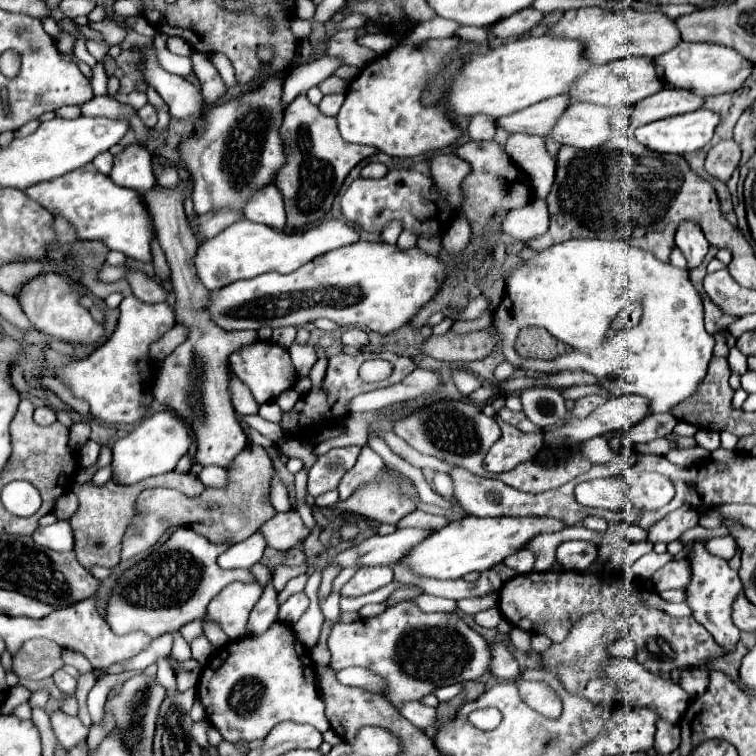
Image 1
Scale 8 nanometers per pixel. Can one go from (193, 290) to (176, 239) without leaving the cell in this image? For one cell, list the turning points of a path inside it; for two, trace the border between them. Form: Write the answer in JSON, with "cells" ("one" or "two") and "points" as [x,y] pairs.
{"cells":"one","points":[[182,265]]}

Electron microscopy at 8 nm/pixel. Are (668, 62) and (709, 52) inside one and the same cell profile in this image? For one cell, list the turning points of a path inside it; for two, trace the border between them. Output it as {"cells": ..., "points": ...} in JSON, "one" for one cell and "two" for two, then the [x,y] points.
{"cells":"one","points":[[677,71],[694,58]]}

